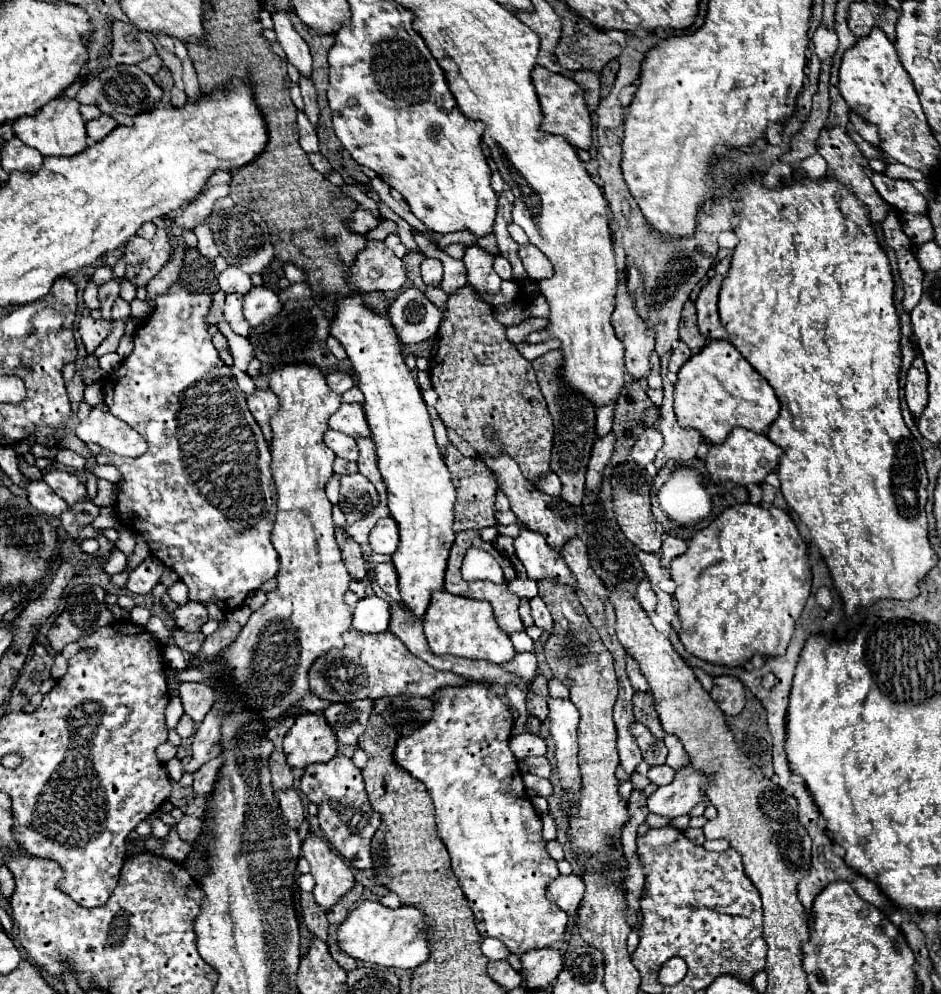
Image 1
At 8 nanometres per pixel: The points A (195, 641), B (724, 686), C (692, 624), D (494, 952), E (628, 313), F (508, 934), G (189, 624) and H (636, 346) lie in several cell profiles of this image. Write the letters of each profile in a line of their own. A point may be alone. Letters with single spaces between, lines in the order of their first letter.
A
B
C
D
E H
F
G

